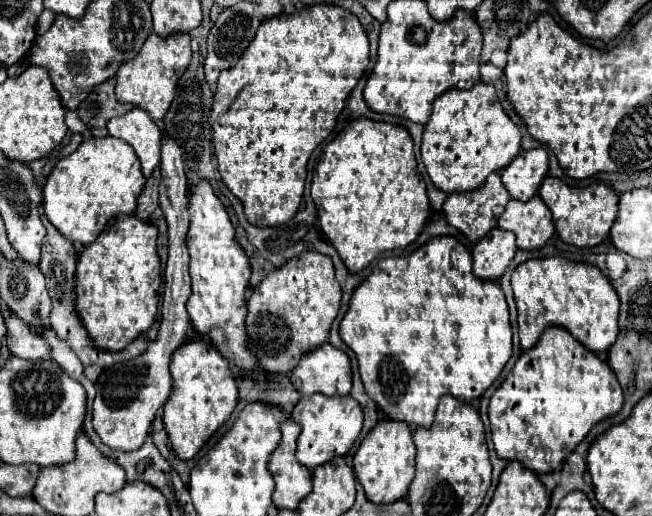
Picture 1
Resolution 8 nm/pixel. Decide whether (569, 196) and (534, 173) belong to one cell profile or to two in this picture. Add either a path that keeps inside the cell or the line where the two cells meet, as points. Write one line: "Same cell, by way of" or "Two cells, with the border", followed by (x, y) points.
Two cells, with the border (538, 195), (538, 191), (540, 190), (541, 184), (544, 182), (544, 179), (548, 175)

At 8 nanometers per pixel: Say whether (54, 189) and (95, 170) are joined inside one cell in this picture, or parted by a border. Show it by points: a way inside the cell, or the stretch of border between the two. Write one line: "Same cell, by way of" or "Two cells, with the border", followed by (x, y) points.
Same cell, by way of (57, 198), (73, 192), (83, 171)

